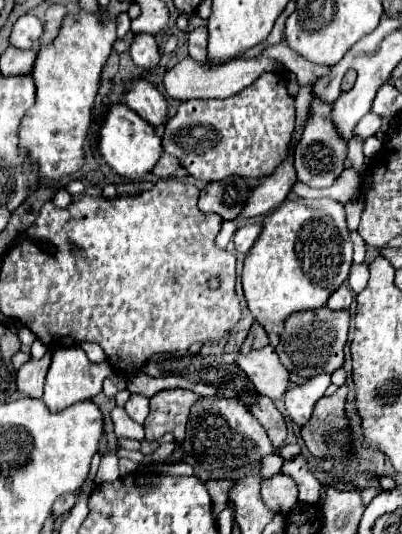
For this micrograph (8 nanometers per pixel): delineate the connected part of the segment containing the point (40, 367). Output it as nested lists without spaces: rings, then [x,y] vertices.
[[[45,353],[41,359],[29,359],[17,373],[17,389],[25,397],[43,395],[43,379],[51,365],[51,353]]]

